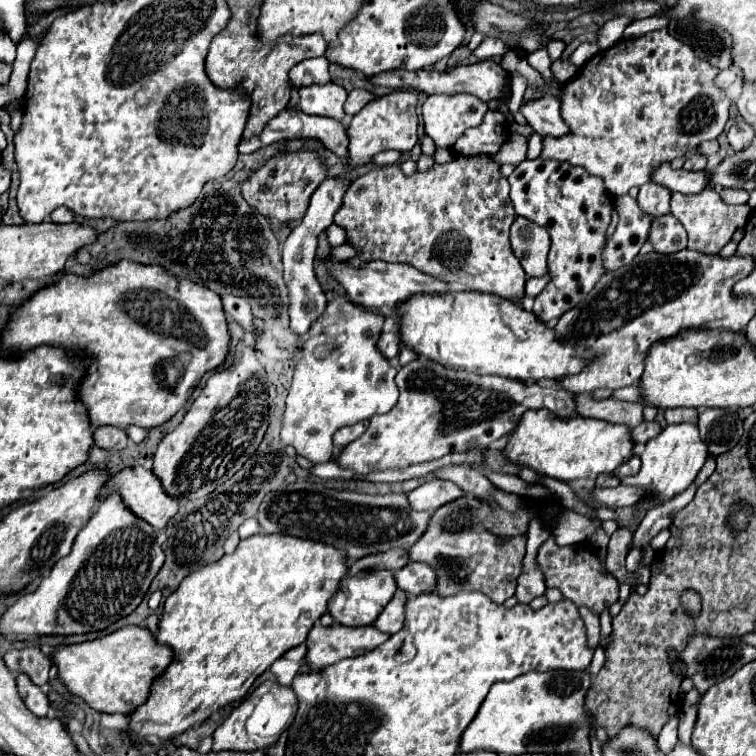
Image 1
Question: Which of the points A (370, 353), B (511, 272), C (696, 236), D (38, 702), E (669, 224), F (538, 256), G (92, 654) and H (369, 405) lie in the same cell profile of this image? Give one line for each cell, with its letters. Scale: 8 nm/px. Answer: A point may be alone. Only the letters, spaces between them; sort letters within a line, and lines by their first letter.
A H
B
C
D
E
F
G

